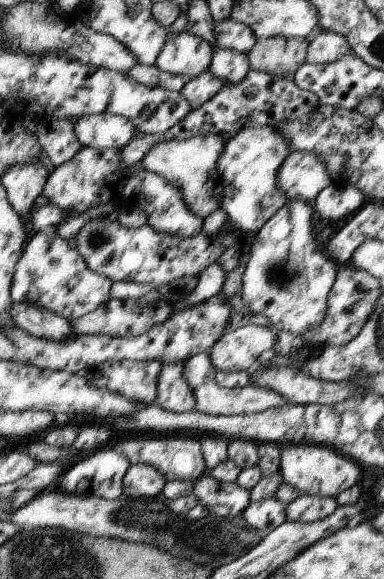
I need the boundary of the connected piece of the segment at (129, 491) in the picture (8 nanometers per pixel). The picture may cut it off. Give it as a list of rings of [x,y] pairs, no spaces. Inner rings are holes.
[[[129,465],[121,482],[123,485],[122,497],[133,500],[160,498],[165,481],[165,478],[153,466]]]

